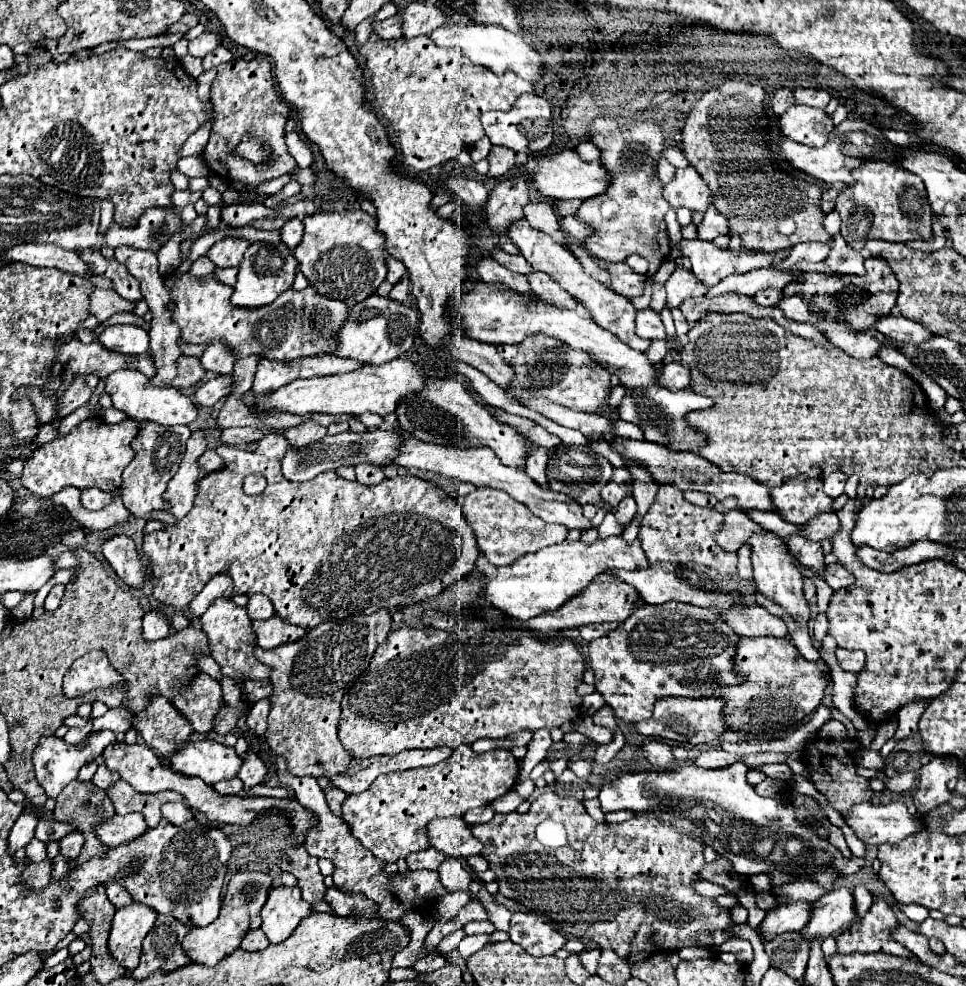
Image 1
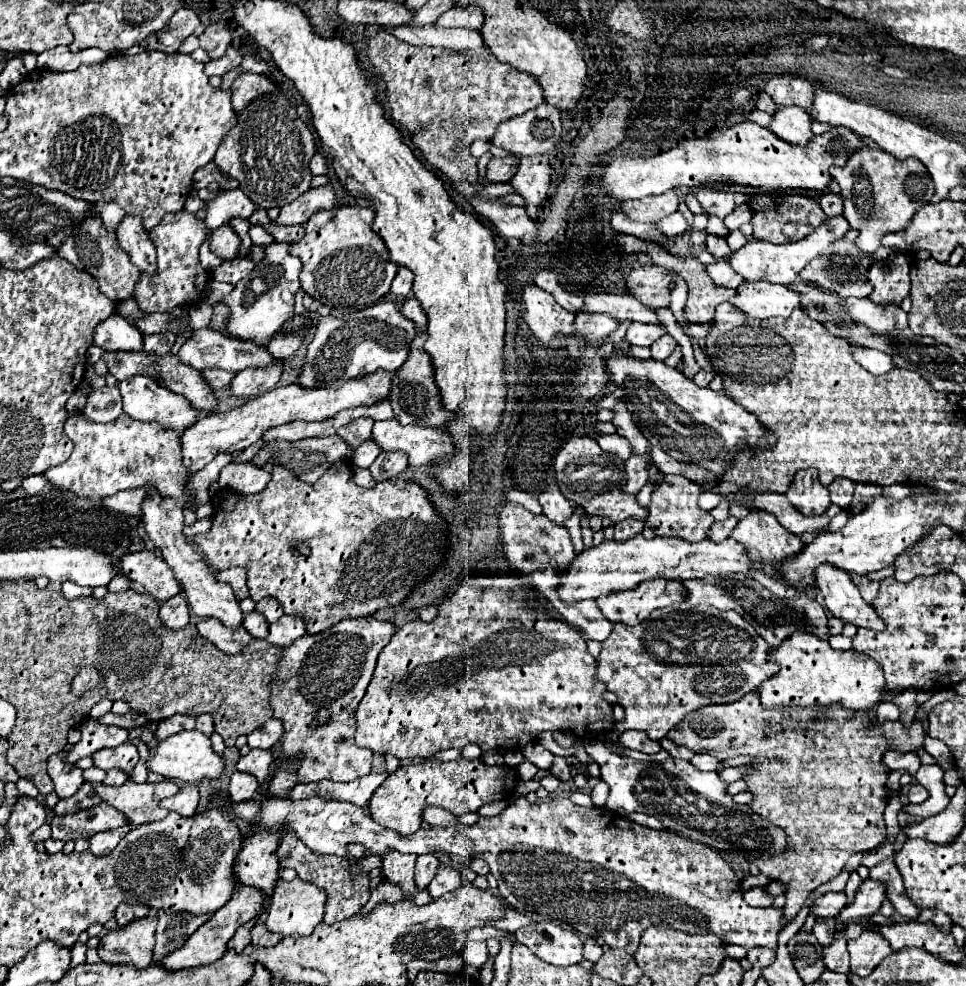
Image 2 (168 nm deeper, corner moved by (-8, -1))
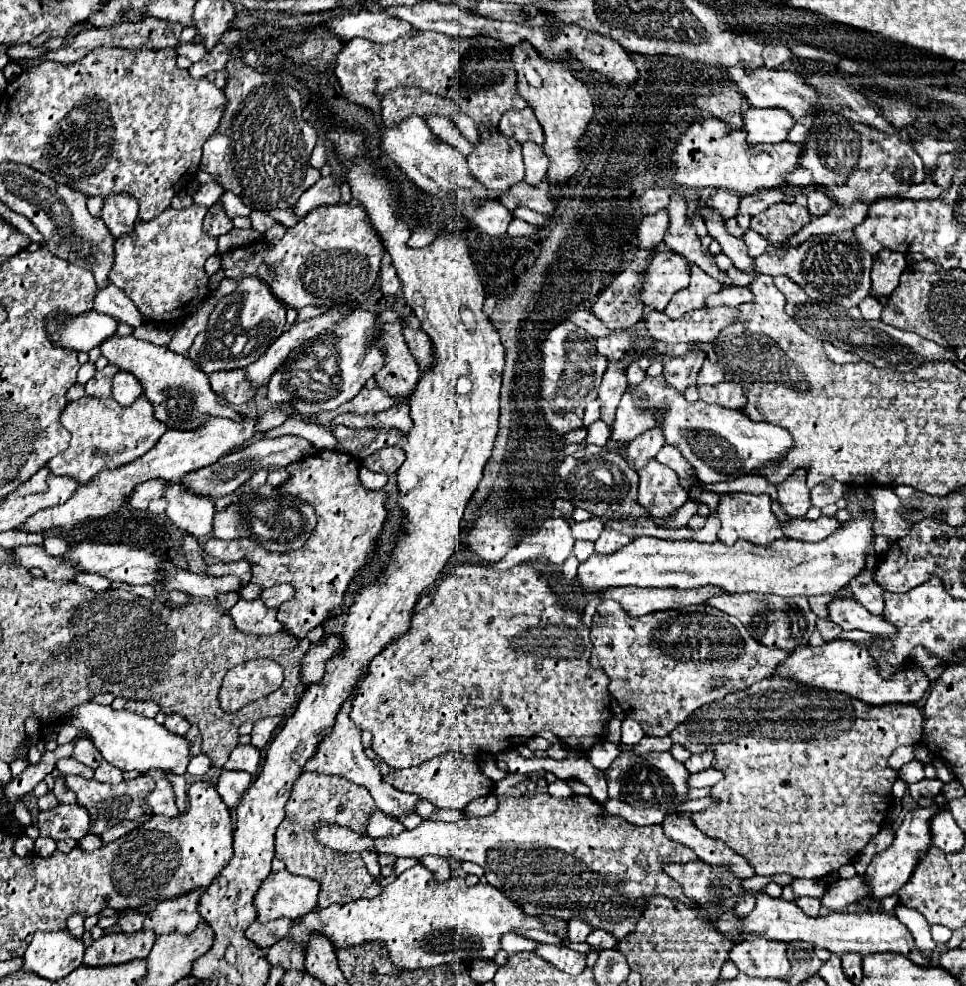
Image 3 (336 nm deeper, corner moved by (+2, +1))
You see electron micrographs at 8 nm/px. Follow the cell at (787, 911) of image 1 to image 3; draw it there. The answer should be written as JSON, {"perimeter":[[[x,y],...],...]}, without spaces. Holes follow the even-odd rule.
{"perimeter":[[[857,874],[855,878],[849,880],[835,880],[827,894],[823,896],[821,904],[829,910],[841,910],[853,902],[859,902],[863,898],[869,898],[871,894],[867,894],[867,886],[863,886],[863,876]]]}

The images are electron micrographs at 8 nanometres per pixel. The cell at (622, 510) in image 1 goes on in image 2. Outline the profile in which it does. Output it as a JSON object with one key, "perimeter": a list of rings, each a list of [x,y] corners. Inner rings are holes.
{"perimeter":[[[627,518],[623,522],[615,522],[615,540],[629,540],[643,530],[643,522],[637,518]]]}

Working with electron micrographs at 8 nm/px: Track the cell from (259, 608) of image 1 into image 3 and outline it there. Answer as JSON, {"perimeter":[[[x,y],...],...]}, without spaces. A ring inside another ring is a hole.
{"perimeter":[[[279,584],[279,586],[273,586],[273,588],[267,588],[263,590],[261,594],[261,600],[265,602],[267,608],[279,608],[285,600],[291,600],[295,594],[295,588],[293,586],[287,586],[287,584]]]}

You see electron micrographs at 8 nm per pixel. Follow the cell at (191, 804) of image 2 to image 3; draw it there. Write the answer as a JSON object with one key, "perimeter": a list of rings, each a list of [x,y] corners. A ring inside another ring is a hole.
{"perimeter":[[[149,770],[151,778],[155,778],[155,788],[151,794],[147,794],[147,802],[153,810],[153,814],[163,814],[163,816],[177,816],[177,806],[175,806],[175,794],[173,786],[161,770]]]}

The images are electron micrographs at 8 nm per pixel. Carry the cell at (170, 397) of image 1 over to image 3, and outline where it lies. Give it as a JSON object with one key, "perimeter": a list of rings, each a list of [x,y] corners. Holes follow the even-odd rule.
{"perimeter":[[[117,372],[113,378],[111,386],[111,396],[121,404],[121,406],[131,406],[135,398],[143,394],[143,388],[139,386],[139,380],[129,374],[129,372]]]}

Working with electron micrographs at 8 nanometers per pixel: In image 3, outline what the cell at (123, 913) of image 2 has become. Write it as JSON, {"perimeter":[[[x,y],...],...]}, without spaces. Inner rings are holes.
{"perimeter":[[[129,910],[125,916],[121,916],[119,926],[125,934],[131,934],[131,932],[137,932],[143,928],[143,920],[145,920],[145,914],[141,914],[137,910]]]}

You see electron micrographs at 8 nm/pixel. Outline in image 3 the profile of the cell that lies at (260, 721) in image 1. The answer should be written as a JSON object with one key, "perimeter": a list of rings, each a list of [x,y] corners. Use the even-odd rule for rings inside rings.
{"perimeter":[[[277,716],[277,718],[263,718],[263,720],[257,720],[257,722],[255,722],[255,728],[253,728],[253,732],[251,732],[251,744],[257,746],[259,750],[265,748],[267,742],[271,740],[273,732],[277,730],[279,722],[281,722],[279,716]]]}

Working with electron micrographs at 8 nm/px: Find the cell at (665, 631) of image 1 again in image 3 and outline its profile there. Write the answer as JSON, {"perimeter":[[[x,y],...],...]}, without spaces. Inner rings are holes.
{"perimeter":[[[603,600],[593,616],[591,642],[591,664],[605,670],[611,678],[611,696],[627,716],[641,724],[647,736],[669,736],[677,724],[685,722],[703,704],[773,676],[789,654],[755,642],[737,618],[713,606],[695,612],[669,610],[631,618],[619,602]],[[671,622],[675,624],[667,634]]]}

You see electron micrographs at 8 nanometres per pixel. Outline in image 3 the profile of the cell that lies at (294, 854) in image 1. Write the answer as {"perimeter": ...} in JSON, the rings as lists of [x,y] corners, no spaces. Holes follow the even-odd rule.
{"perimeter":[[[303,774],[295,782],[295,790],[287,802],[287,816],[279,824],[275,834],[275,856],[287,864],[289,872],[299,876],[309,876],[321,884],[319,908],[329,904],[343,904],[359,898],[375,898],[381,894],[381,884],[369,874],[359,854],[343,854],[315,842],[313,834],[317,826],[337,824],[355,830],[357,834],[367,834],[367,818],[377,810],[371,794],[363,786],[351,784],[345,778],[329,774]]]}

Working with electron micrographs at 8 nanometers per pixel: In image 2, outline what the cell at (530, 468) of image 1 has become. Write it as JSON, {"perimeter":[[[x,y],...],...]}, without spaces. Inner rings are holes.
{"perimeter":[[[547,482],[545,488],[539,492],[539,504],[543,506],[543,514],[557,524],[563,524],[565,516],[573,512],[573,504],[561,494],[555,482]]]}

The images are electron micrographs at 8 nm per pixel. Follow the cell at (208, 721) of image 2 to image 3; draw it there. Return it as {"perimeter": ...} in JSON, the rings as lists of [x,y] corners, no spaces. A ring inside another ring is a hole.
{"perimeter":[[[191,725],[189,731],[185,735],[190,745],[191,758],[201,754],[202,738],[197,725]]]}

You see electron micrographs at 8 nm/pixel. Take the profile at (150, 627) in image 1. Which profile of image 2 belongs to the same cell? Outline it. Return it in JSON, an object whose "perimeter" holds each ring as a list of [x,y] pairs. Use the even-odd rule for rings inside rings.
{"perimeter":[[[173,596],[159,608],[159,618],[169,630],[181,630],[189,624],[189,606],[183,596]]]}

